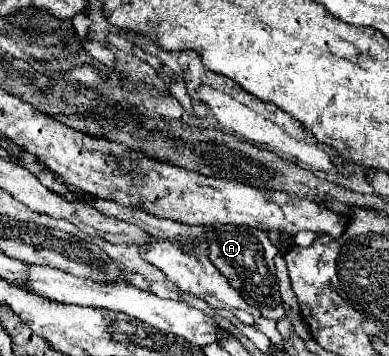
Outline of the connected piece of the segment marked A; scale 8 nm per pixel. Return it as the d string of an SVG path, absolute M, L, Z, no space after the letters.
M65 184L67 190L71 194L75 194L81 202L93 206L95 210L107 214L107 216L117 216L125 222L133 222L137 224L139 228L147 230L149 234L155 234L159 238L167 238L175 244L181 246L181 250L185 252L191 252L193 248L197 248L199 244L207 244L209 248L209 260L215 264L215 268L225 276L229 278L229 284L239 290L239 294L243 294L243 298L247 302L251 302L251 306L255 306L263 318L269 318L269 320L279 320L283 318L285 310L283 310L283 302L281 302L281 296L279 296L279 286L277 286L277 276L275 276L275 264L273 264L273 258L279 254L277 246L267 238L267 232L263 230L253 230L253 228L247 228L247 226L187 226L187 224L181 224L181 222L175 222L175 220L167 220L167 218L157 218L153 214L147 214L145 210L139 210L139 208L133 208L133 206L123 206L119 202L113 202L113 200L103 200L103 198L97 198L97 196L91 196L89 192L85 190L79 190L71 184Z

